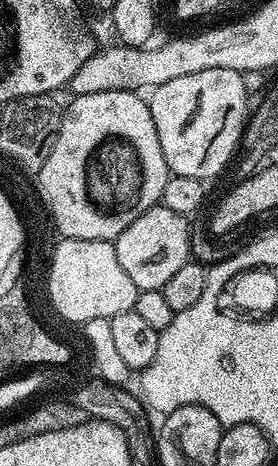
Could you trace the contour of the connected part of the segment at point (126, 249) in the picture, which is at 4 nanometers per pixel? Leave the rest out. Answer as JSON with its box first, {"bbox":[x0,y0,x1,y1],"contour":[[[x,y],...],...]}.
{"bbox":[113,205,191,290],"contour":[[[157,205],[149,208],[125,232],[113,239],[117,260],[121,268],[125,268],[129,280],[141,290],[162,290],[165,280],[171,279],[177,273],[177,268],[191,258],[191,231],[189,222],[184,215],[169,212],[169,208]]]}

